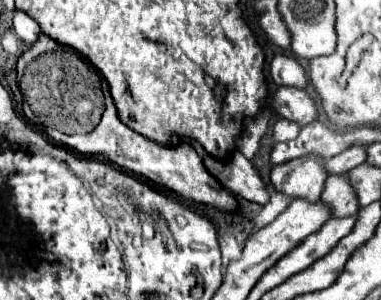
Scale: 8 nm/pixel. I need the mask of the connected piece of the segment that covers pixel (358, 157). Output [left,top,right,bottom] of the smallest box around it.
[325,147,365,175]

